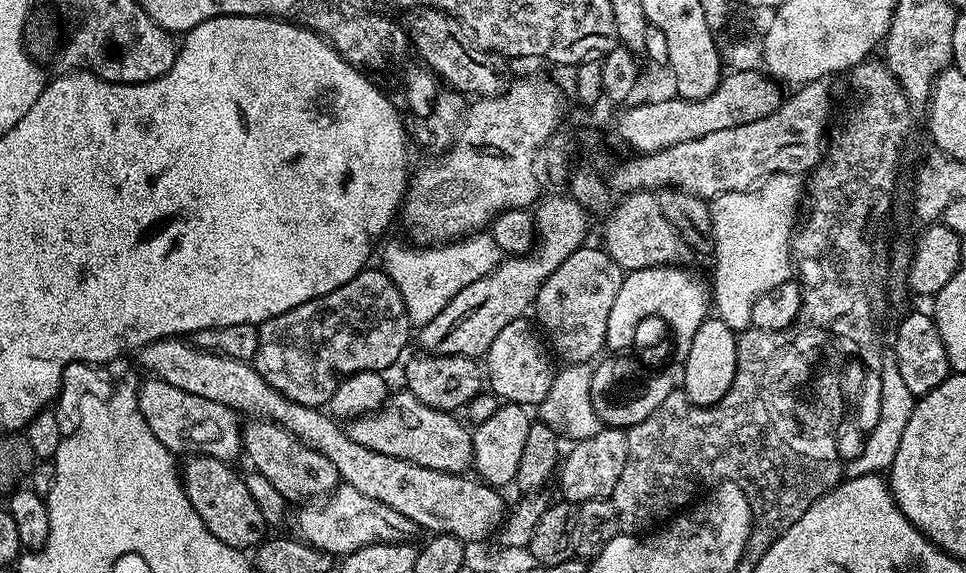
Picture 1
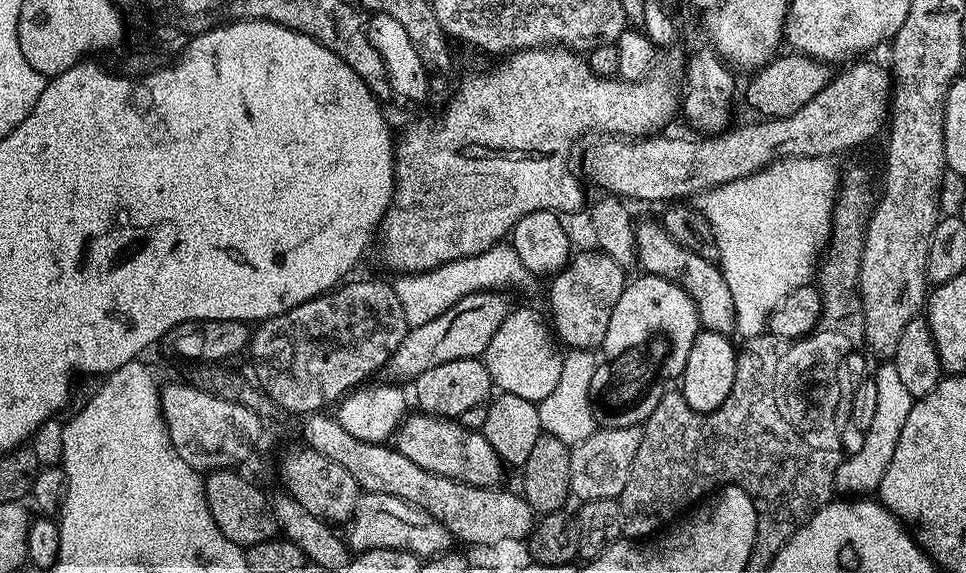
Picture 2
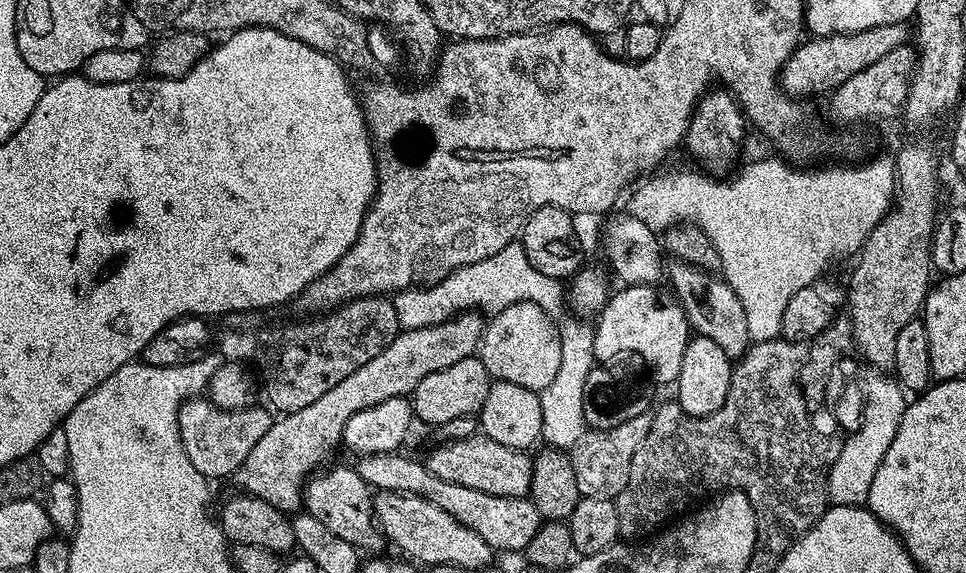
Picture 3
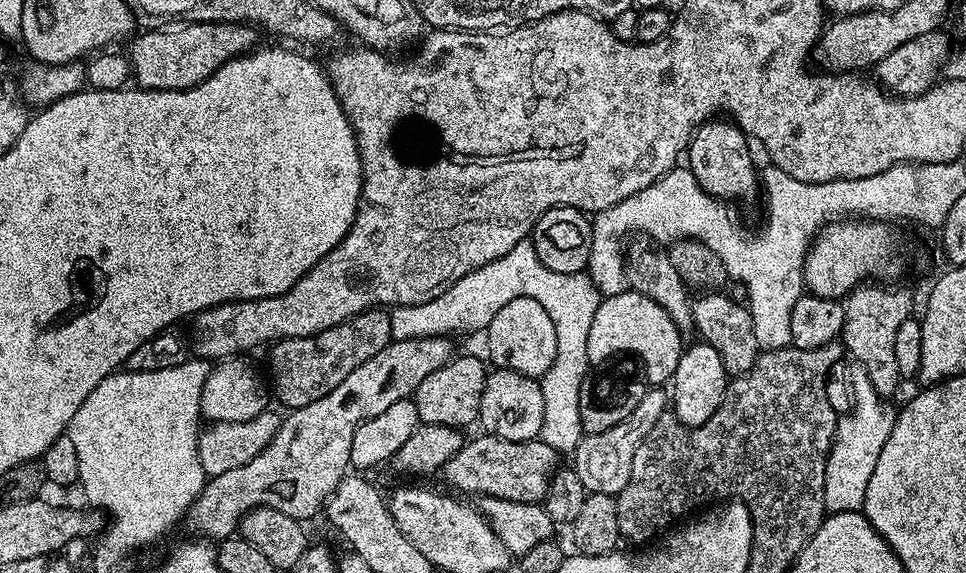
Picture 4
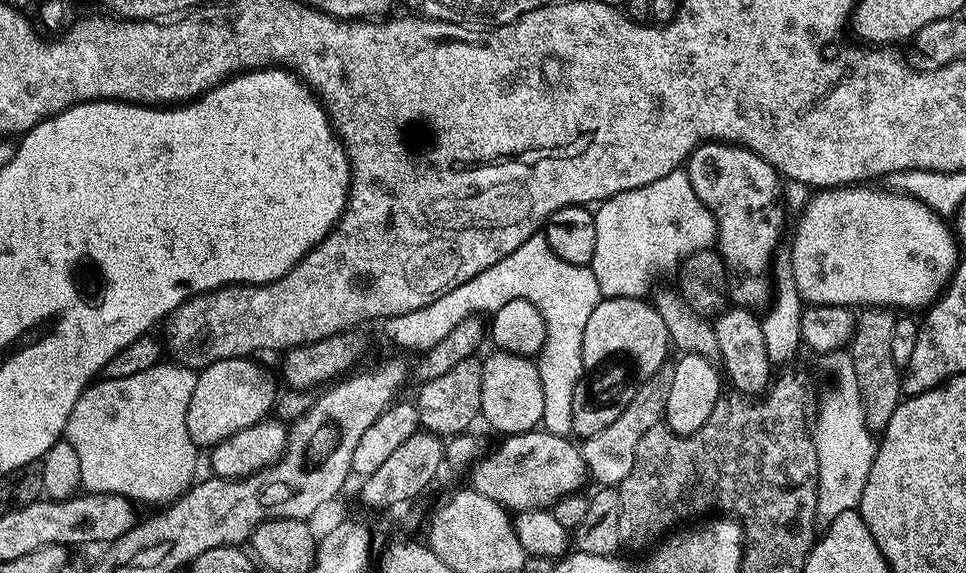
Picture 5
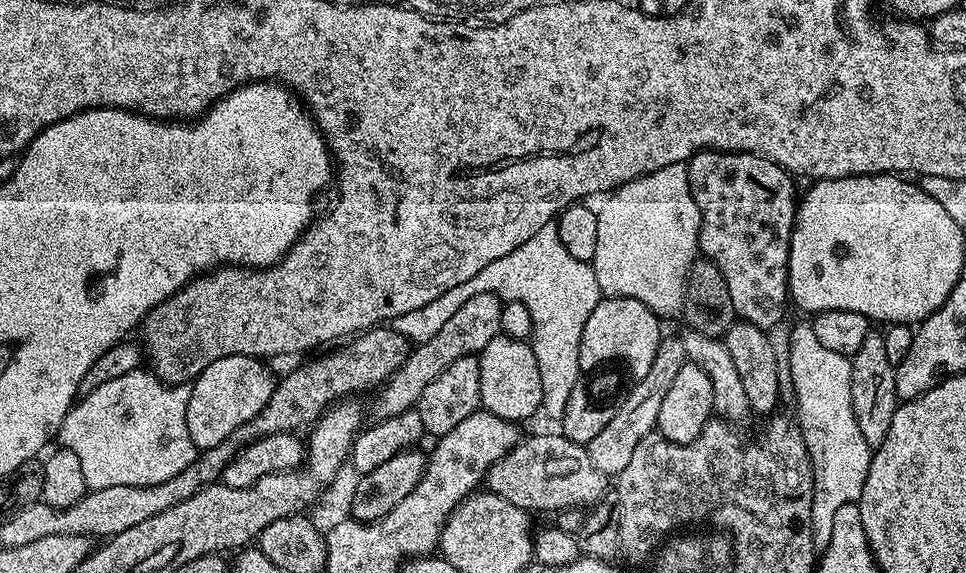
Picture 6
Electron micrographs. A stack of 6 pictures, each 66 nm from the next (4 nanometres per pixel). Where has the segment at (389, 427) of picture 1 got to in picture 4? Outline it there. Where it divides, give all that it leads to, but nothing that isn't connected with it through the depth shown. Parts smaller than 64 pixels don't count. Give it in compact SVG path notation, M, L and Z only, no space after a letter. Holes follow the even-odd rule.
M480 434L477 440L469 439L465 442L462 450L458 450L458 454L454 454L454 458L450 458L445 462L442 476L445 476L457 488L457 490L455 489L457 493L473 492L473 497L476 498L489 496L506 502L539 504L545 499L548 493L549 481L552 479L553 473L557 471L556 459L558 459L558 453L555 449L539 438L527 440L526 442L510 442L506 438Z

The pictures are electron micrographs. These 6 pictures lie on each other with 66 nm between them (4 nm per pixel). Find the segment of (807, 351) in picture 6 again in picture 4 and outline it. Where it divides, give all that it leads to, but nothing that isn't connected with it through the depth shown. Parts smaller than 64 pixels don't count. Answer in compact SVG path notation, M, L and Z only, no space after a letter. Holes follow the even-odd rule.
M857 374L853 378L852 400L856 403L852 408L852 416L841 415L837 419L836 436L824 461L826 470L824 511L828 514L859 512L863 509L870 474L874 474L878 454L882 454L882 446L886 446L886 438L890 438L890 430L896 421L896 412L888 405L891 403L882 402L882 397L876 393L868 376Z

